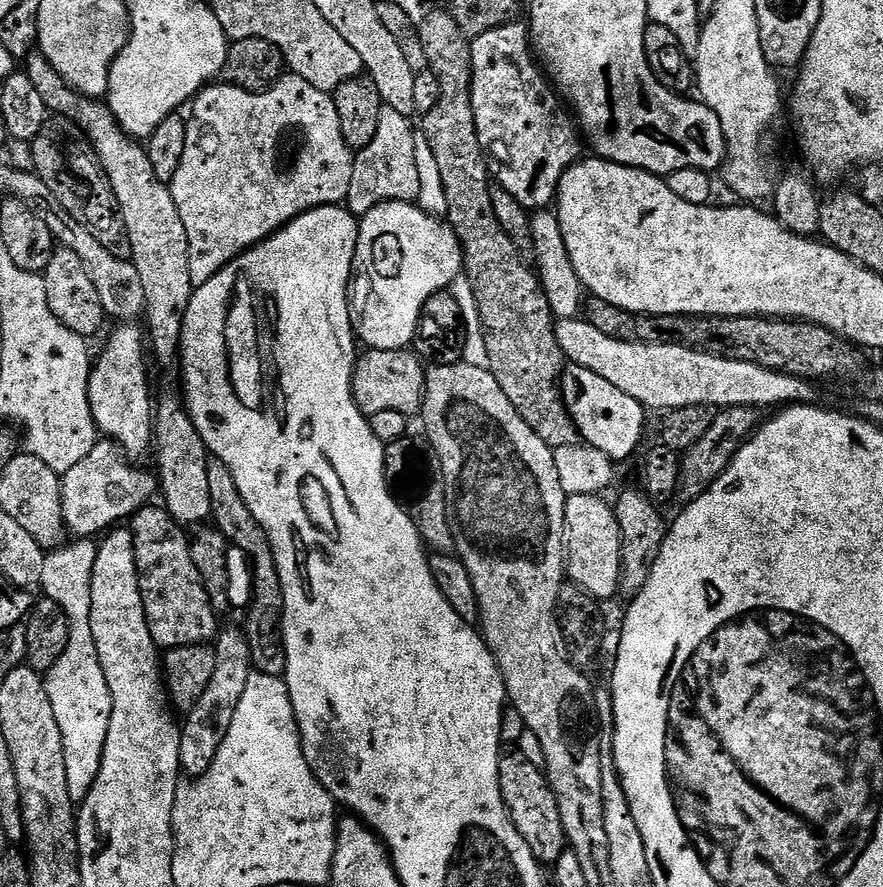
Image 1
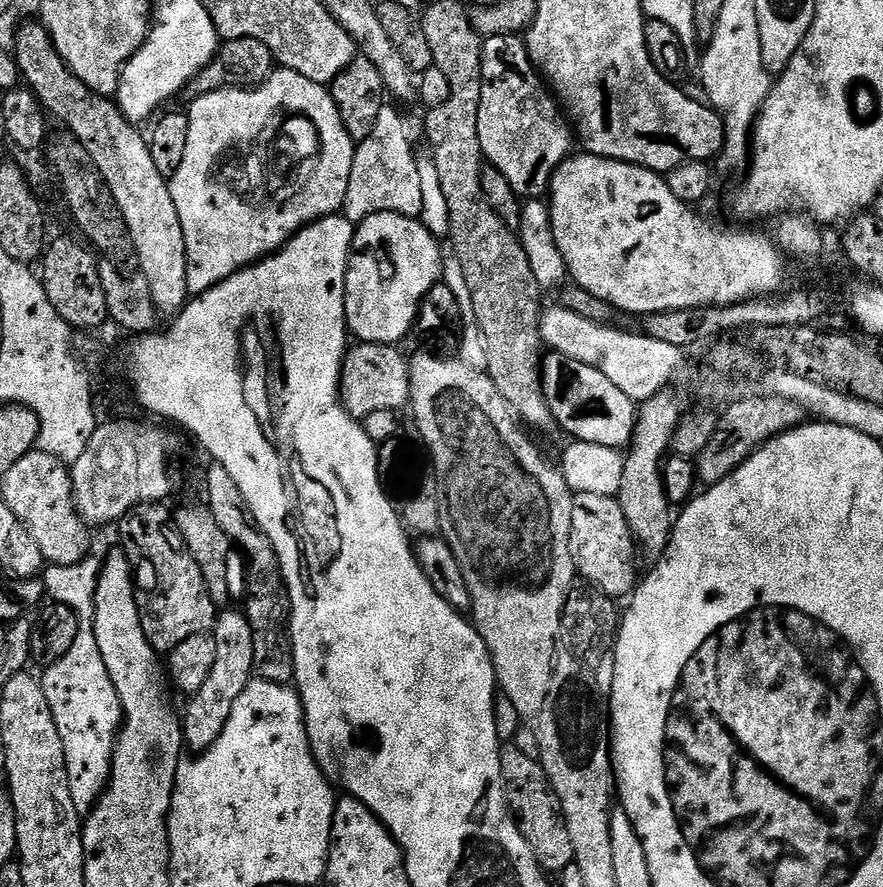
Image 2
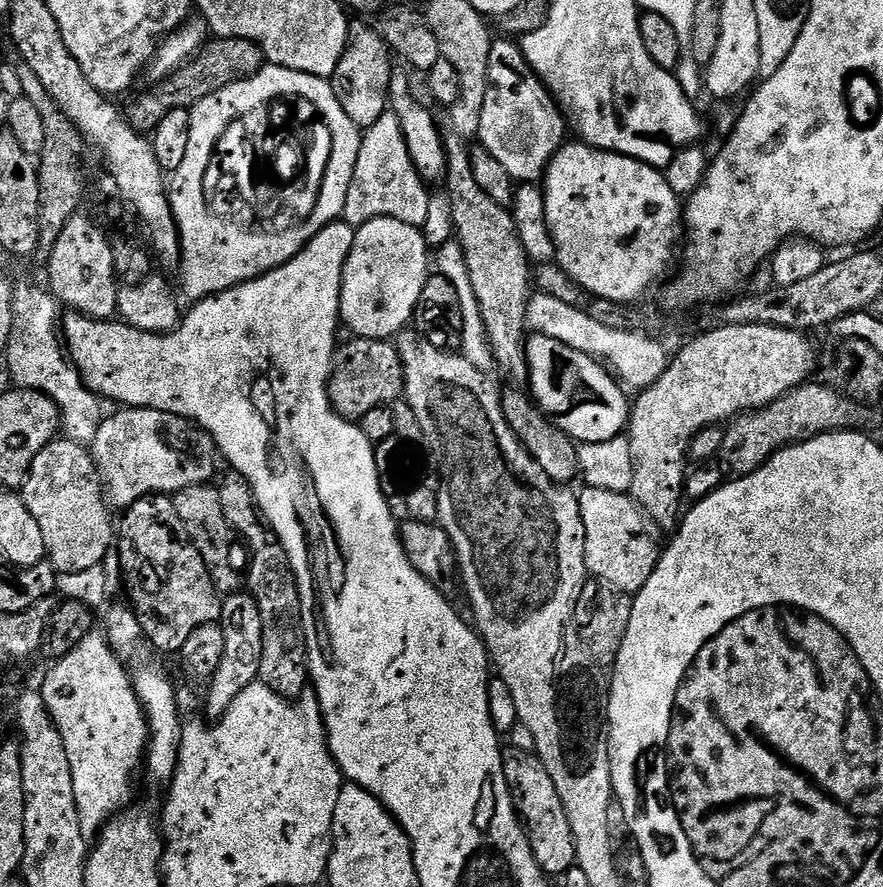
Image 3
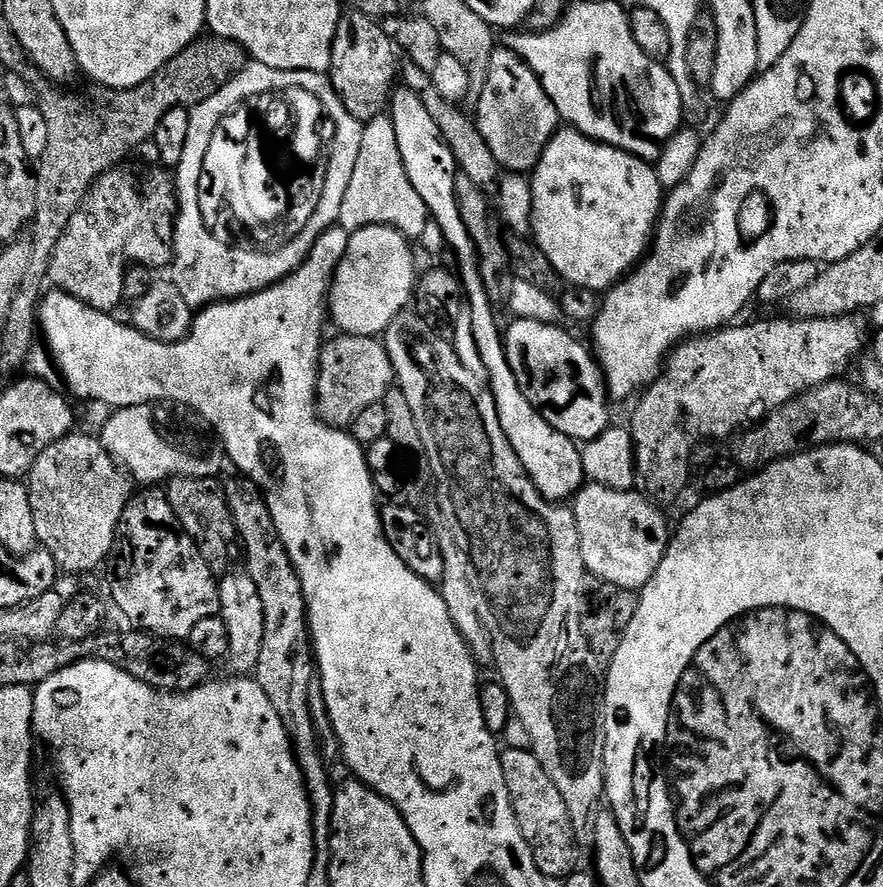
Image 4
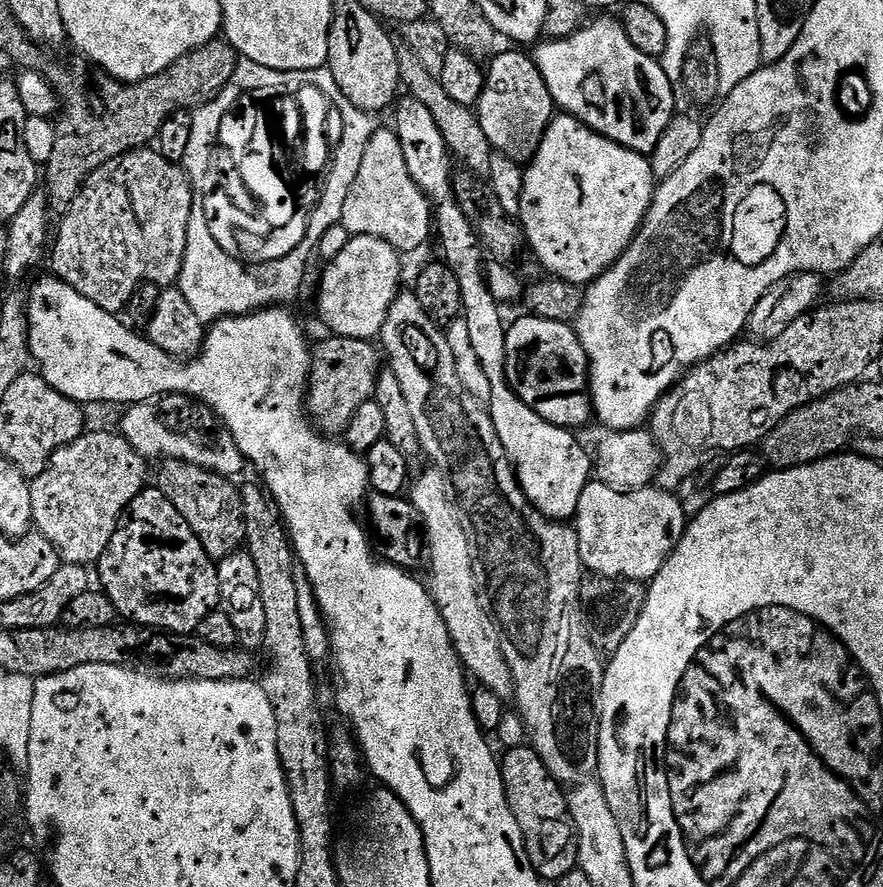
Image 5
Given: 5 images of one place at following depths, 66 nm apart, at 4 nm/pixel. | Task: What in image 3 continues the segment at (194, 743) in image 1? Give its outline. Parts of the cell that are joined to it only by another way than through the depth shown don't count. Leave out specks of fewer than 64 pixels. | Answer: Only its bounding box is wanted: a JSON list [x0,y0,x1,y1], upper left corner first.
[204,590,262,722]

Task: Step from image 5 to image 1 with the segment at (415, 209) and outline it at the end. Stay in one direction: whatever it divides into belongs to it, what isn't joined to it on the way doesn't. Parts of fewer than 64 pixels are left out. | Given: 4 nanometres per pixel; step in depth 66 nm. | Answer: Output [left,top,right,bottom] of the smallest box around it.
[346,107,419,218]

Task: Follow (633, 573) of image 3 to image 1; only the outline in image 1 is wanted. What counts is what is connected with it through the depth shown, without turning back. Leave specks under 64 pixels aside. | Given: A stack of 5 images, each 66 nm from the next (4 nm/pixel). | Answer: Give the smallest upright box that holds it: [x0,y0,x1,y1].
[566,494,620,602]

